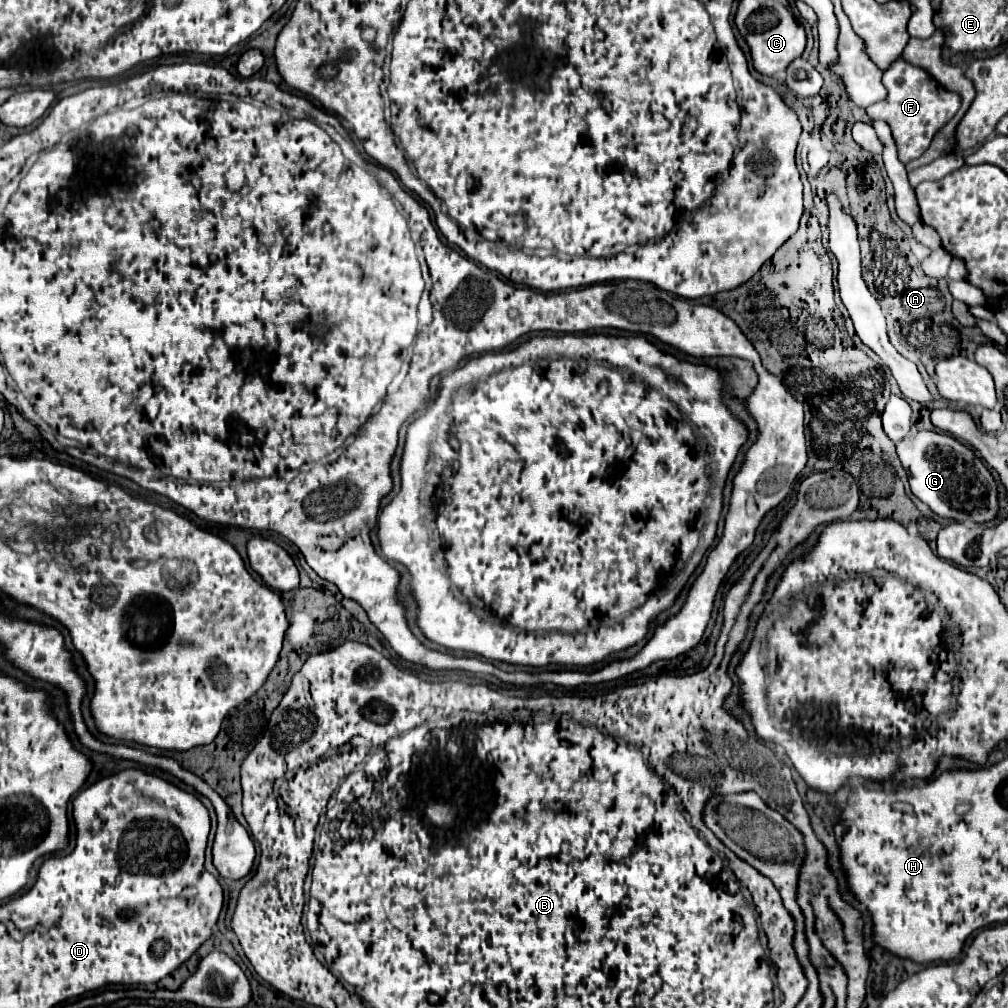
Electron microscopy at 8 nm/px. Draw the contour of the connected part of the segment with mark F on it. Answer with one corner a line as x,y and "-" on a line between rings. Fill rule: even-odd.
898,57
886,69
884,85
888,89
888,97
866,107
866,113
870,119
882,119
890,125
892,137
898,147
898,159
902,163
910,163
930,147
934,135
956,115
956,111
960,109
960,95
956,91
944,89
930,73
908,63
902,57

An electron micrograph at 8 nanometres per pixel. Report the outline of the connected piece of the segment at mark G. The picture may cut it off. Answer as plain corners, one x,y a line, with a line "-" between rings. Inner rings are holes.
918,431
896,443
898,457
908,473
912,493
936,515
966,525
984,525
998,515
998,483
976,453
946,433

